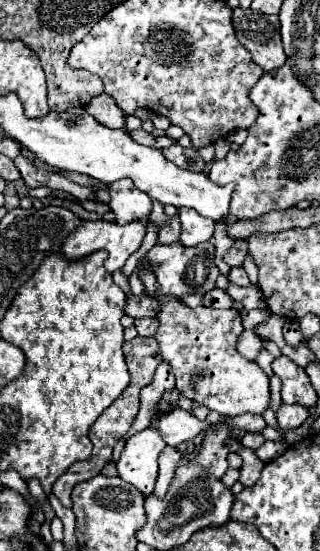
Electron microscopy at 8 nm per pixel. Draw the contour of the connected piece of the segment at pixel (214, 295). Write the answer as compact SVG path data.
M215 287L203 295L203 307L213 307L213 309L229 309L233 307L233 299L225 295L223 289Z

